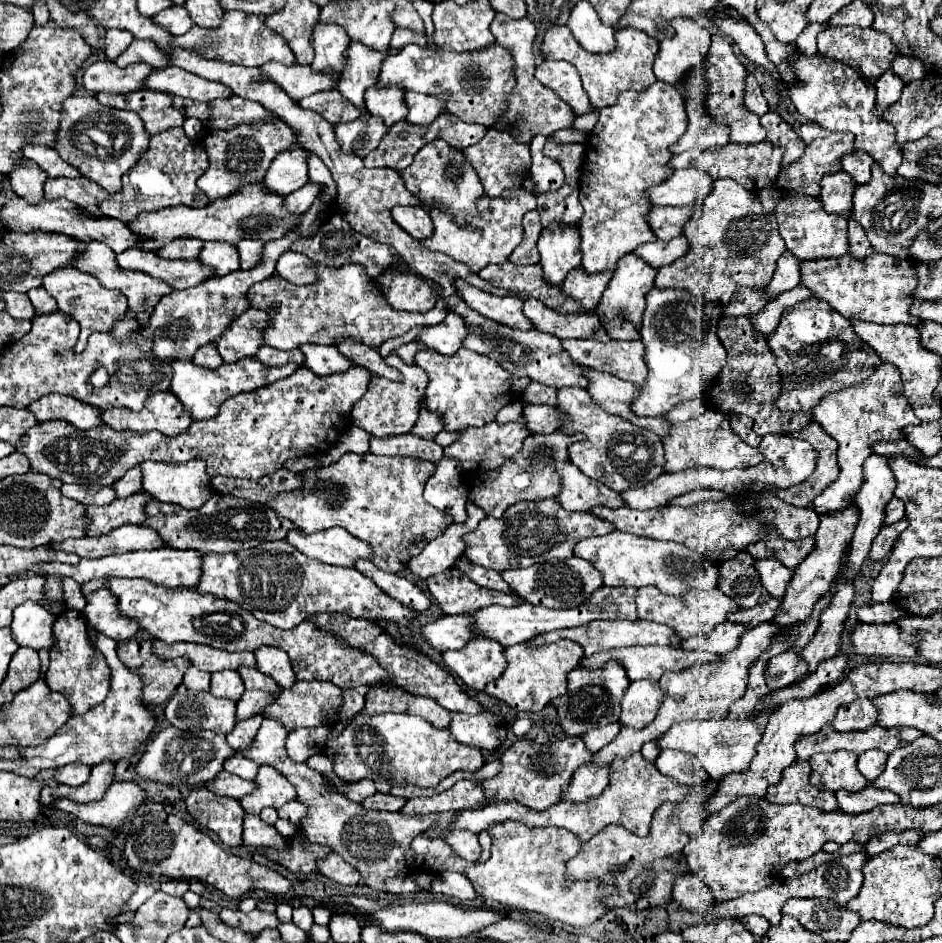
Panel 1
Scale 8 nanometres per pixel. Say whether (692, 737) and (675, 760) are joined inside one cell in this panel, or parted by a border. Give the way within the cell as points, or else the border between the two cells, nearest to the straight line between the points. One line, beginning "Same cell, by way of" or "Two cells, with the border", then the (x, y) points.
Two cells, with the border (661, 750), (677, 749), (695, 755), (700, 760), (701, 766), (704, 766), (705, 770), (708, 772), (709, 780)

